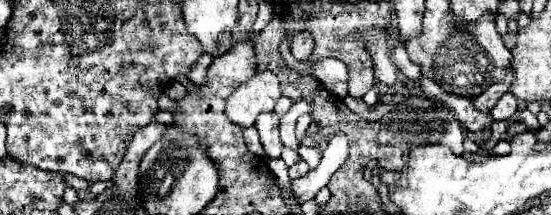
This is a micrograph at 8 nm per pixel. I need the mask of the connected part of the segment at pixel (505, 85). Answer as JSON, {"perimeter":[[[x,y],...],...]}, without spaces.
{"perimeter":[[[509,70],[507,72],[507,76],[505,76],[505,80],[503,82],[497,82],[497,84],[491,84],[481,96],[477,96],[475,98],[475,108],[479,108],[479,110],[483,110],[483,112],[489,112],[489,110],[493,110],[493,106],[497,104],[497,100],[509,90],[509,86],[511,86],[511,82],[513,82],[513,72]]]}

